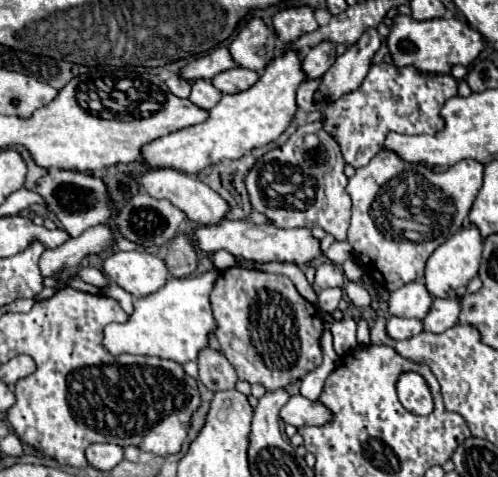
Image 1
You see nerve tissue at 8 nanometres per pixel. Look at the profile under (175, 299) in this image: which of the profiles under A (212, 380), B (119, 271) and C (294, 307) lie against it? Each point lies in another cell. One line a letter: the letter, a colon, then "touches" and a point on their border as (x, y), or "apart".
A: touches (199, 352)
B: touches (155, 292)
C: touches (210, 303)

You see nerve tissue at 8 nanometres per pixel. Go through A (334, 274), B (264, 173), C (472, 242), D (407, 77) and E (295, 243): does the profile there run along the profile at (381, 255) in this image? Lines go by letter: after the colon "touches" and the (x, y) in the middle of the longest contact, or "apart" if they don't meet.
A: apart
B: touches (350, 200)
C: touches (440, 245)
D: touches (370, 159)
E: apart

